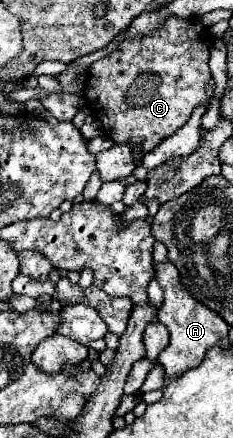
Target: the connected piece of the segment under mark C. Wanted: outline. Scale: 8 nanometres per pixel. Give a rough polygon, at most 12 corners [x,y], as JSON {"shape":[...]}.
{"shape":[[168,16],[90,66],[84,96],[148,154],[212,78],[213,38]]}

